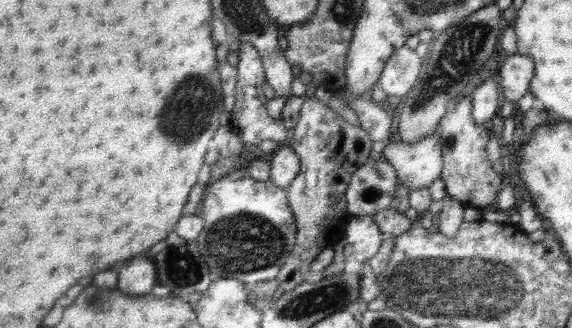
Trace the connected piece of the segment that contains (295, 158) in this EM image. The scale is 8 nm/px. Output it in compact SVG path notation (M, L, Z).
M289 144L281 145L271 156L272 181L290 191L294 180L302 170L298 152Z

